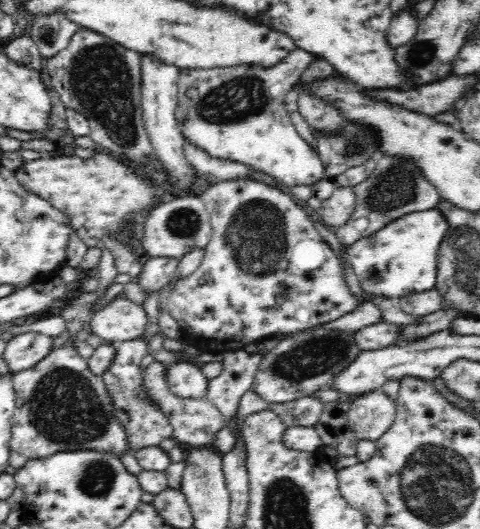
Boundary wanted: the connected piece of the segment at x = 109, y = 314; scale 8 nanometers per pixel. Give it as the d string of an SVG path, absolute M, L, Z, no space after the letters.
M115 298L89 321L93 335L115 344L143 336L146 323L144 308L128 298Z

